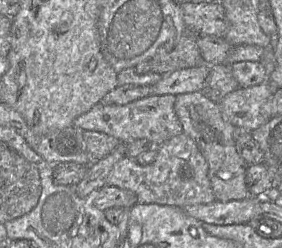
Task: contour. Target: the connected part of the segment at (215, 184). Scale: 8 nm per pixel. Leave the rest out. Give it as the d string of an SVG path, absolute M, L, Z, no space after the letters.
M201 92L184 93L176 95L174 109L183 132L197 144L208 163L208 177L215 201L229 202L250 197L245 182L248 165L235 147L236 127L223 117L218 103L209 100Z

